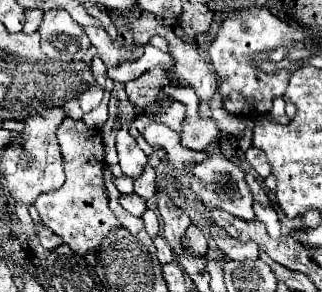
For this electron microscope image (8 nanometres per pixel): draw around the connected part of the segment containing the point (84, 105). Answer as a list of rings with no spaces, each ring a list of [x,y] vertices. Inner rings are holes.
[[[92,85],[86,93],[82,93],[79,97],[82,111],[88,113],[92,110],[92,107],[98,107],[100,101],[102,101],[102,95],[104,95],[104,91],[98,85]]]

